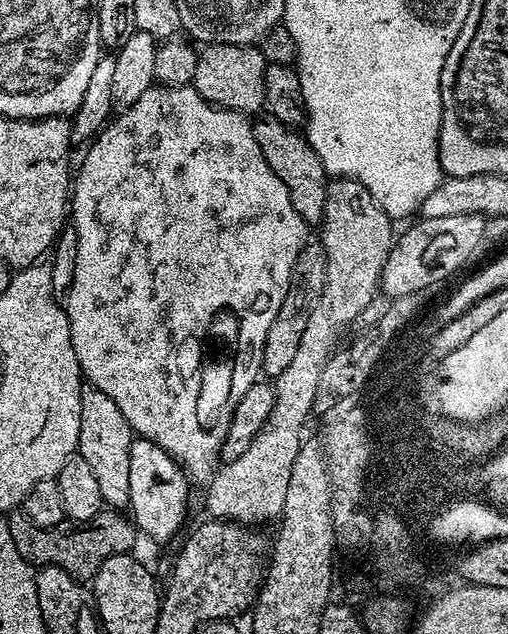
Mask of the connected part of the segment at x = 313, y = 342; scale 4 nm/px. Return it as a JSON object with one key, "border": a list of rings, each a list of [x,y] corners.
{"border":[[[342,177],[332,178],[328,182],[327,200],[321,224],[323,230],[321,242],[325,249],[325,289],[305,325],[305,333],[301,336],[301,345],[297,349],[296,356],[293,357],[292,364],[289,365],[289,369],[285,369],[285,373],[281,373],[274,380],[275,407],[267,422],[256,433],[249,447],[244,452],[236,454],[232,463],[224,462],[216,470],[210,483],[206,484],[207,511],[211,514],[208,516],[228,523],[252,525],[251,523],[267,523],[270,519],[278,520],[283,515],[287,507],[285,505],[289,502],[287,493],[289,475],[293,469],[293,461],[299,452],[301,440],[304,438],[303,426],[314,412],[314,398],[317,394],[317,385],[320,384],[322,370],[325,369],[329,356],[336,350],[335,342],[339,339],[339,330],[346,323],[354,324],[361,311],[369,305],[369,301],[373,301],[380,290],[379,279],[383,276],[383,266],[389,257],[393,242],[391,227],[393,221],[377,205],[377,201],[373,201],[365,185],[361,185],[356,179]]]}

